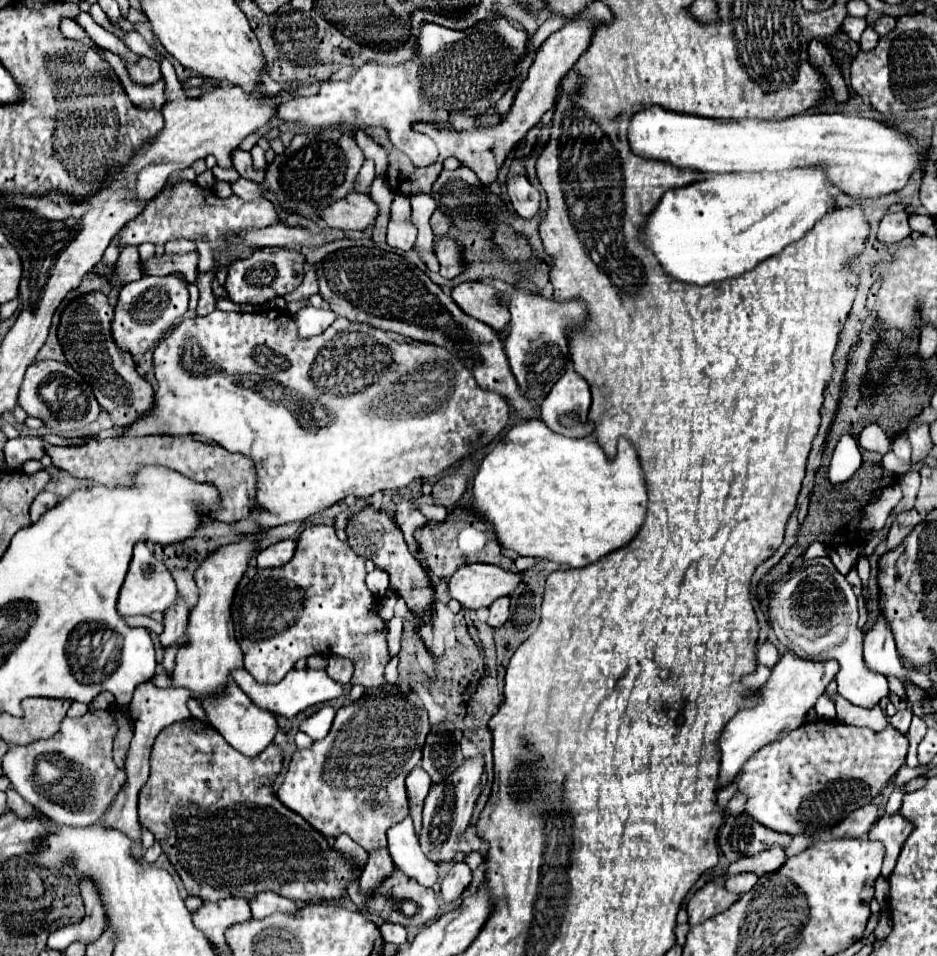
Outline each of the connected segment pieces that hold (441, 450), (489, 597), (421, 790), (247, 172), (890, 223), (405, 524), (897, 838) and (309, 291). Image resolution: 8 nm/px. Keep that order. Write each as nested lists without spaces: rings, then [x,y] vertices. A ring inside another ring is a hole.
[[[214,309],[206,317],[186,319],[180,325],[176,325],[170,331],[170,335],[166,335],[154,349],[154,371],[156,371],[156,381],[160,381],[160,383],[154,393],[152,407],[142,417],[138,417],[134,423],[122,427],[120,429],[122,435],[116,439],[126,439],[126,437],[136,439],[136,437],[148,437],[148,435],[202,435],[208,441],[216,441],[216,443],[224,445],[228,451],[240,451],[240,453],[252,457],[256,463],[256,469],[258,469],[256,499],[258,499],[260,509],[264,511],[262,513],[264,517],[260,517],[260,527],[264,531],[268,531],[276,525],[304,521],[310,515],[314,515],[350,495],[368,497],[376,491],[402,489],[414,479],[440,475],[452,463],[456,463],[462,455],[466,455],[472,445],[478,445],[478,443],[486,445],[494,437],[498,437],[510,417],[508,403],[504,397],[500,397],[498,393],[482,391],[476,385],[470,371],[464,369],[464,365],[454,355],[446,353],[444,349],[438,349],[436,345],[412,341],[412,339],[406,339],[404,335],[382,331],[382,329],[370,327],[366,323],[358,325],[358,333],[354,333],[354,327],[350,323],[350,333],[342,333],[342,331],[330,327],[322,335],[302,341],[296,337],[296,329],[294,329],[294,323],[292,323],[288,311],[280,311],[280,309],[278,311],[272,309],[266,313],[226,313],[226,311]]]
[[[470,563],[462,565],[448,579],[448,595],[456,599],[462,607],[480,609],[490,607],[494,599],[510,595],[520,583],[520,575],[506,571],[498,565]]]
[[[418,765],[410,771],[410,775],[406,777],[406,791],[408,791],[408,799],[410,799],[410,815],[414,819],[414,829],[416,833],[422,831],[422,805],[424,805],[424,797],[428,793],[432,785],[430,775]]]
[[[232,149],[232,163],[234,163],[234,169],[240,173],[240,177],[244,179],[254,179],[254,181],[262,181],[264,177],[264,171],[256,171],[252,167],[252,157],[248,151],[242,151],[242,149]]]
[[[886,213],[880,221],[876,237],[884,245],[892,245],[892,243],[902,241],[910,233],[912,233],[912,229],[908,225],[908,215],[906,213]]]
[[[396,497],[396,501],[398,501],[398,509],[396,509],[394,519],[396,519],[398,527],[400,527],[400,529],[402,529],[402,533],[404,533],[404,539],[406,539],[406,543],[408,543],[410,553],[412,553],[412,555],[414,555],[414,559],[416,559],[416,561],[418,561],[418,563],[428,571],[426,561],[424,561],[424,555],[422,555],[422,551],[420,551],[420,545],[418,545],[418,541],[414,539],[414,531],[418,531],[418,529],[426,527],[428,519],[426,519],[418,509],[410,507],[406,499]]]
[[[900,813],[894,815],[884,815],[880,817],[874,827],[868,833],[872,839],[878,839],[884,843],[886,853],[884,853],[884,865],[882,865],[882,877],[888,879],[890,873],[894,871],[896,859],[900,855],[900,849],[906,841],[906,837],[910,835],[910,823],[906,819],[900,817]],[[874,833],[874,837],[872,837]]]
[[[310,269],[310,271],[304,275],[304,281],[302,281],[292,293],[288,293],[284,299],[286,299],[288,303],[292,303],[292,301],[306,301],[306,299],[310,299],[310,297],[316,295],[316,293],[318,293],[316,273]]]

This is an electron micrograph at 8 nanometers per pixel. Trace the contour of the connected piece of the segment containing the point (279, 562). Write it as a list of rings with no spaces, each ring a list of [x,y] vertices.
[[[292,539],[278,541],[258,553],[258,567],[262,567],[262,569],[264,567],[282,567],[292,559],[294,551],[296,551],[296,541],[292,541]]]

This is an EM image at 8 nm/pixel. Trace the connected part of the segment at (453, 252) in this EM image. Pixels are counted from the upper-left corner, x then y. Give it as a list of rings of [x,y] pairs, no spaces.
[[[442,237],[442,239],[434,245],[434,251],[436,251],[436,257],[438,257],[438,261],[440,261],[440,275],[442,275],[442,277],[452,279],[452,277],[456,277],[456,275],[462,271],[460,251],[458,251],[458,247],[454,245],[452,239]]]

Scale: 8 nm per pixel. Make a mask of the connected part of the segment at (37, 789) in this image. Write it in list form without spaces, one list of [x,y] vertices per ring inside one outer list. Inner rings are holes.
[[[88,711],[76,719],[66,717],[60,727],[62,729],[50,739],[10,747],[2,759],[2,769],[14,791],[18,791],[22,799],[36,809],[42,809],[42,813],[58,825],[92,825],[110,807],[122,787],[122,781],[126,779],[124,769],[118,769],[112,761],[112,739],[116,735],[116,725],[108,711]],[[40,761],[48,761],[54,769],[58,769],[58,779],[54,779],[54,783],[36,783],[36,765]],[[60,771],[62,777],[66,777],[66,785],[56,785],[60,781]]]

